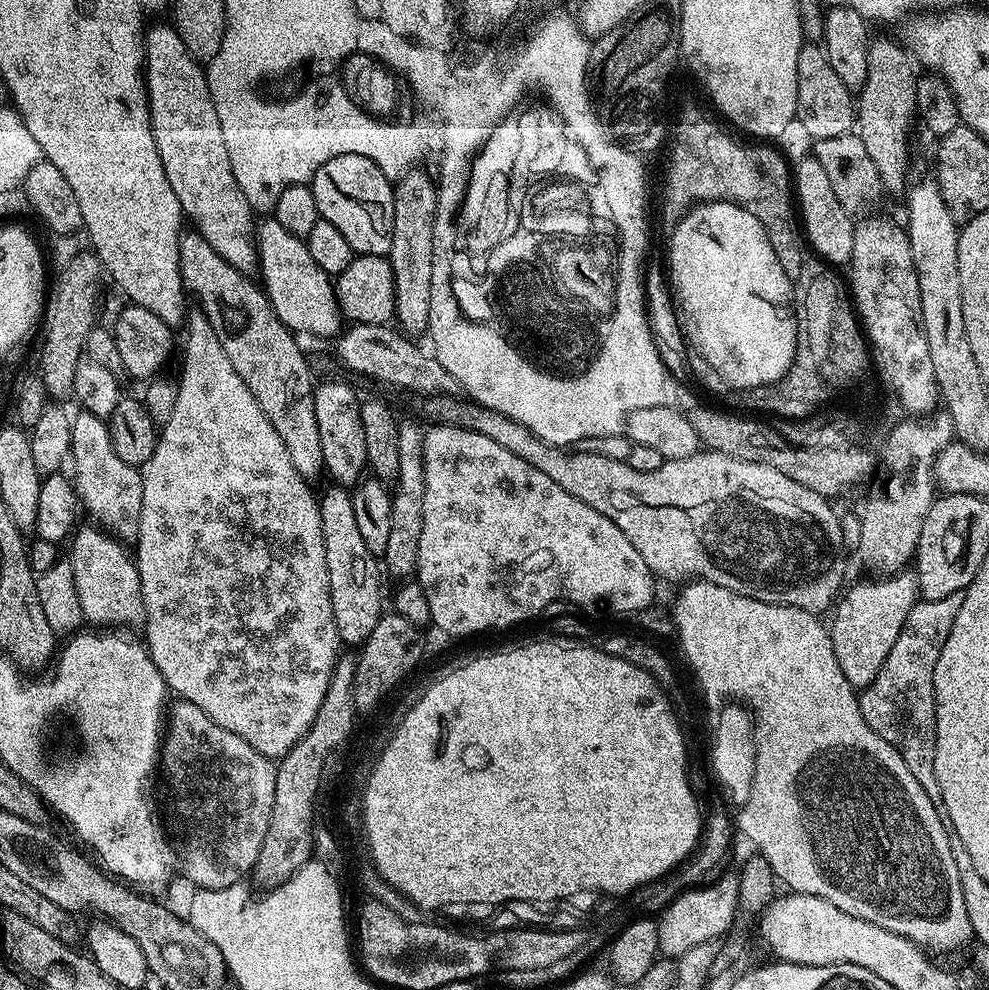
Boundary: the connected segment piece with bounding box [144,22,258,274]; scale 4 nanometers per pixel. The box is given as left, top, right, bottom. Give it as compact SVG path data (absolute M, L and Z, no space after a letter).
M171 23L156 24L144 33L144 67L148 86L148 109L152 133L158 146L158 154L162 158L162 170L166 170L166 178L170 178L170 190L174 190L180 203L181 213L196 220L195 227L204 236L210 246L222 258L239 272L252 274L258 268L258 253L254 239L254 209L252 203L242 194L238 186L238 178L234 178L234 170L230 170L230 154L226 154L226 142L222 139L222 122L218 122L218 110L214 106L214 98L210 94L208 73L201 61L195 60L186 50L186 42L176 33Z

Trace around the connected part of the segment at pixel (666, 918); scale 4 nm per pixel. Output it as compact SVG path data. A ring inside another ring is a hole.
M735 875L713 879L711 882L698 887L690 888L687 892L677 896L658 916L658 938L660 939L660 952L668 958L679 958L686 954L686 950L694 950L694 946L702 946L702 942L720 940L732 924L732 919L738 916L739 882Z

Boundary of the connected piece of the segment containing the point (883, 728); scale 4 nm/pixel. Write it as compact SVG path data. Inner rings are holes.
M955 592L946 594L946 598L917 599L910 614L906 614L906 622L902 626L902 634L898 634L898 642L894 642L890 654L886 654L886 662L882 662L882 670L878 670L874 682L870 682L859 693L862 718L866 718L869 726L879 736L886 738L886 742L890 742L890 746L894 746L898 754L902 754L902 762L906 762L910 774L918 778L918 786L926 790L926 798L930 798L930 802L934 802L934 806L939 809L943 809L944 803L942 790L938 790L934 774L934 666L938 666L938 654L942 654L942 646L946 646L950 626L954 626L954 618L962 606L963 597L963 592Z

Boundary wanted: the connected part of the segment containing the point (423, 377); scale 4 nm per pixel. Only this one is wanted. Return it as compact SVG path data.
M352 324L335 337L334 343L337 358L350 371L360 376L369 376L372 380L381 380L384 384L409 388L414 394L423 394L424 386L428 389L428 382L432 384L432 372L428 376L428 362L434 362L436 357L425 349L423 352L418 345L411 344L407 339L411 340L388 324Z

